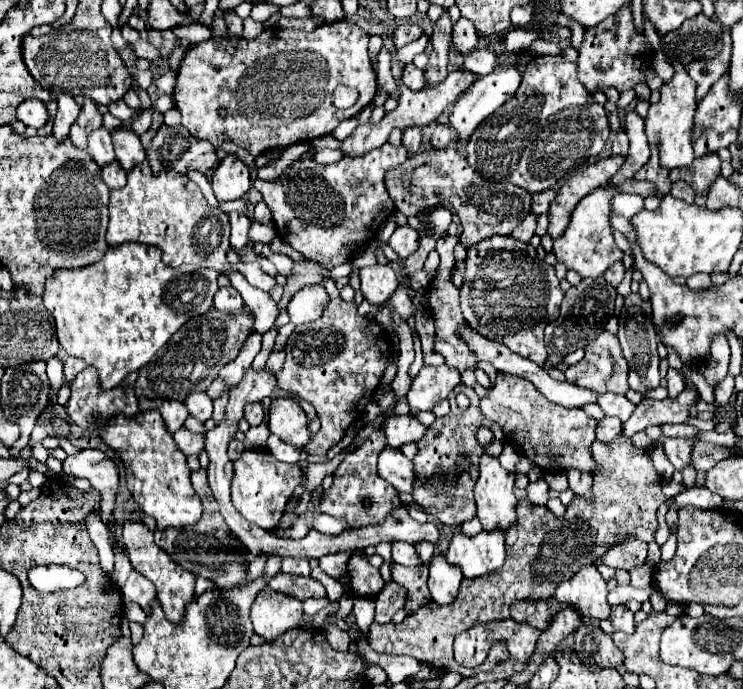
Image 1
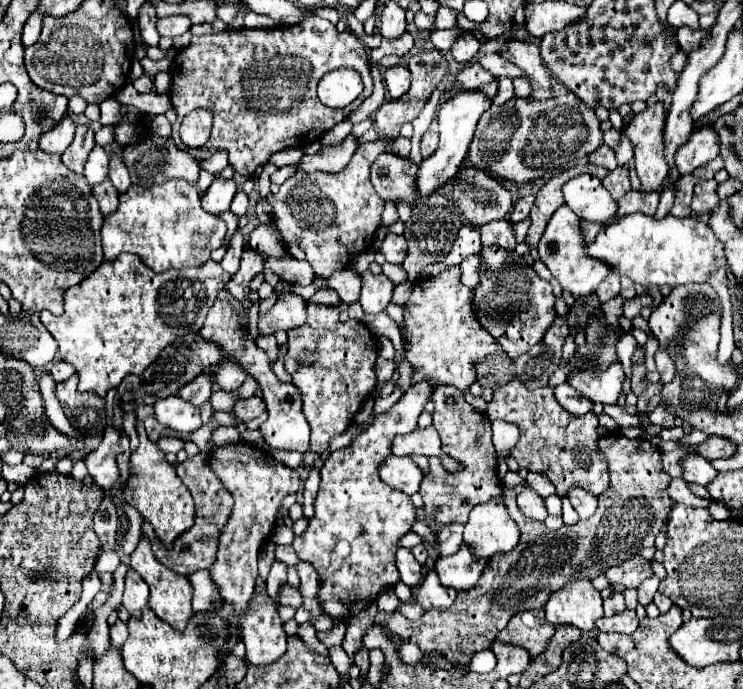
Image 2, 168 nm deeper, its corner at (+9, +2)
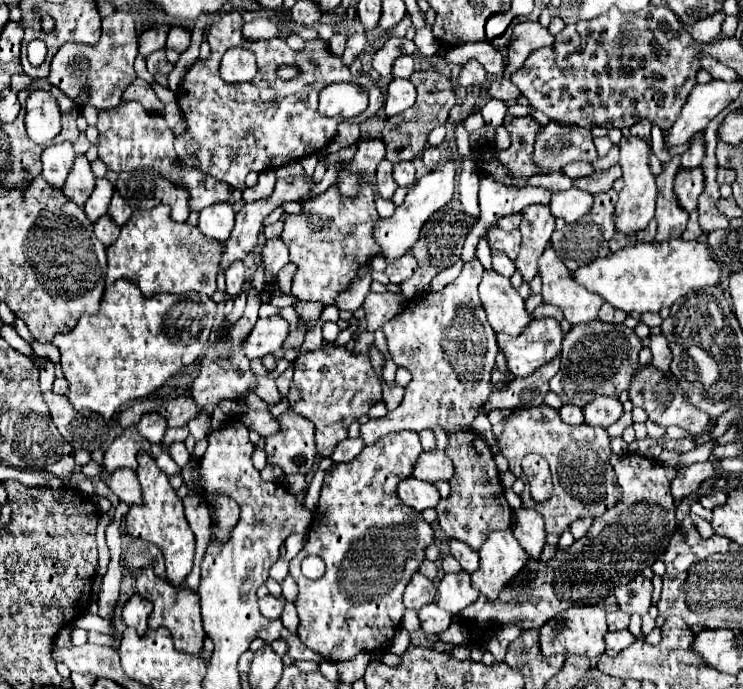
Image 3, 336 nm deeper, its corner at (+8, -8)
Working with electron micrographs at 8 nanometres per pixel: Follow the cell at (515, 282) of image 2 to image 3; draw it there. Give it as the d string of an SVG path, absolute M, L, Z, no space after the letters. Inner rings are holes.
M541 318L531 320L519 336L497 334L499 348L507 356L507 366L515 378L525 378L535 372L547 360L553 360L561 352L563 332L557 320Z

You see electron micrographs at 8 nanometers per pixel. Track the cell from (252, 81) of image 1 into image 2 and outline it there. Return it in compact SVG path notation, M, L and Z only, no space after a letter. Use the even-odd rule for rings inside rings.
M310 16L302 20L302 24L296 26L280 26L280 28L260 28L260 30L224 30L218 34L208 36L192 36L192 42L178 50L174 56L174 62L170 66L172 86L170 86L170 100L176 110L176 124L172 126L172 138L182 146L182 140L178 136L178 124L186 118L188 112L194 108L210 108L214 112L214 126L208 142L200 148L188 148L194 152L198 160L210 158L216 150L228 150L230 152L230 164L236 168L238 174L252 176L254 168L268 162L268 156L282 150L282 148L304 148L314 138L320 138L324 132L328 132L332 126L342 122L352 110L356 110L364 98L372 92L372 76L370 76L370 60L364 44L360 38L356 38L354 32L338 32L336 26L324 18ZM336 68L354 68L358 74L362 74L364 92L358 102L342 108L342 110L330 110L328 106L322 106L316 96L318 80Z

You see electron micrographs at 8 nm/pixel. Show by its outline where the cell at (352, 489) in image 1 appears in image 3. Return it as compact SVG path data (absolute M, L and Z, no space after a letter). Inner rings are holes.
M397 432L383 436L377 444L365 446L363 452L351 460L333 464L321 488L321 498L313 514L313 522L301 552L291 560L289 572L293 574L299 594L295 600L299 614L297 634L301 642L313 652L321 654L329 662L351 660L361 650L365 652L387 652L393 636L401 624L405 606L403 590L409 584L411 576L419 570L419 564L425 560L425 550L435 542L435 530L413 508L407 508L395 492L399 480L405 480L413 472L415 460L421 456L423 448L415 432ZM319 556L327 564L325 574L319 580L303 578L301 558Z

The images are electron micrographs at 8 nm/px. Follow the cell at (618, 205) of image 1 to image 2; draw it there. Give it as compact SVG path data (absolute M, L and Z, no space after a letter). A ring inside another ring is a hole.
M582 174L582 176L568 180L564 184L564 200L580 218L584 218L588 222L606 222L608 218L612 218L618 212L618 202L614 198L610 198L610 192L602 186L602 182L590 174Z

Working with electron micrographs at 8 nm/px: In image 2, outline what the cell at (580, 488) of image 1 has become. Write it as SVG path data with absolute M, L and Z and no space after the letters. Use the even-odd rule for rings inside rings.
M576 486L574 490L570 490L568 500L572 502L574 510L580 514L582 520L584 520L584 518L590 518L590 516L596 512L596 506L598 506L598 498L596 498L594 494L578 488L578 486Z

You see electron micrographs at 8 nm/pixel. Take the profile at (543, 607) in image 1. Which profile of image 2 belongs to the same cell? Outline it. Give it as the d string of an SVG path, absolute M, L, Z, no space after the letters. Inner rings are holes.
M524 610L520 614L514 614L508 622L508 626L498 632L498 640L512 642L530 652L530 656L536 656L544 650L546 642L552 638L554 626L546 622L544 610Z

